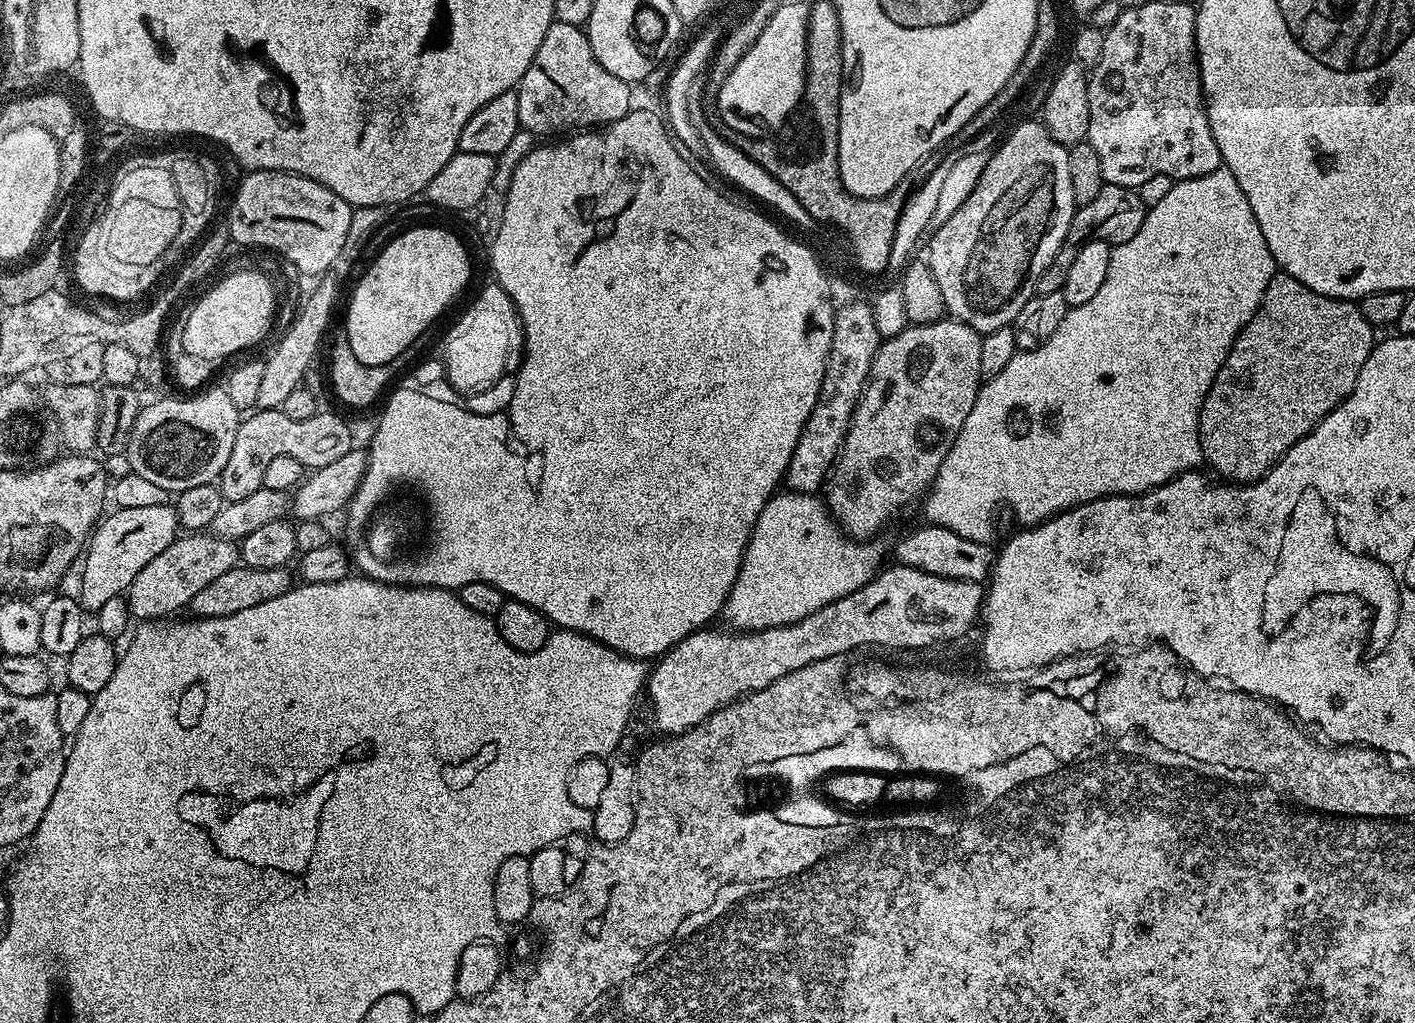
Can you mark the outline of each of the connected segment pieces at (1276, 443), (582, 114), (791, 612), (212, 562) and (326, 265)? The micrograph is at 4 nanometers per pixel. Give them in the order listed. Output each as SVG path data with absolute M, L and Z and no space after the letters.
M1283 274L1273 276L1270 286L1266 286L1266 294L1258 306L1258 310L1240 331L1234 346L1230 346L1230 354L1226 354L1226 362L1222 362L1222 370L1218 370L1218 374L1206 394L1206 402L1202 402L1200 445L1206 464L1209 464L1220 475L1217 477L1227 478L1239 485L1252 484L1255 480L1262 479L1288 453L1290 446L1294 446L1304 436L1309 436L1316 428L1316 424L1322 422L1322 418L1326 418L1326 414L1330 414L1336 409L1354 390L1354 386L1358 382L1358 374L1362 374L1362 366L1374 347L1372 335L1374 335L1374 329L1360 313L1359 303L1351 300L1336 300L1332 296L1318 294L1314 290L1302 286L1302 282L1298 282L1293 276Z
M556 20L550 30L546 30L546 38L542 38L542 46L538 46L538 54L534 54L534 62L530 62L530 70L526 70L515 94L521 129L536 138L551 137L548 135L559 128L592 130L613 124L630 111L629 81L614 78L614 74L594 58L583 27L561 20Z
M777 491L754 522L722 620L745 632L793 624L869 584L881 571L883 556L876 542L857 542L845 535L819 495Z
M207 531L181 535L134 578L126 593L129 613L140 622L163 621L171 612L187 609L198 590L237 564L238 548L233 541Z
M252 170L240 184L236 197L232 200L232 209L226 215L231 239L237 244L253 244L261 250L271 250L290 258L290 265L305 277L316 278L327 273L335 259L342 254L346 234L350 231L350 218L353 207L338 194L334 194L326 186L314 182L305 176L296 176L293 172L261 172Z

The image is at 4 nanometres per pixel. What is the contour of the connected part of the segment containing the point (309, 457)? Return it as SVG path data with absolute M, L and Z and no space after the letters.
M279 408L256 410L245 415L234 438L234 450L230 450L230 458L218 477L220 495L228 502L249 497L264 486L262 474L266 474L266 466L281 454L298 458L305 470L315 470L342 458L342 454L352 449L350 428L347 419L324 410L318 410L310 418L289 418Z

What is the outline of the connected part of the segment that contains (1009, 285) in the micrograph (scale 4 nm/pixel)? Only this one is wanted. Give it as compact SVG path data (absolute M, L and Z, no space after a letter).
M1039 119L1013 127L989 155L988 164L970 196L938 224L928 244L926 259L942 289L947 315L981 334L1009 327L1022 306L1036 295L1038 278L1042 278L1042 270L1058 254L1077 207L1074 186L1070 186L1068 148L1058 143Z

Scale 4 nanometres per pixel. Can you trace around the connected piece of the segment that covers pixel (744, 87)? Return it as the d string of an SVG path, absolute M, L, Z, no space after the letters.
M785 2L780 9L766 22L762 34L754 42L754 46L730 70L730 74L722 82L722 86L715 89L716 108L720 111L719 123L725 124L728 132L741 132L747 136L768 138L780 131L788 123L793 112L801 103L804 94L804 70L808 67L806 58L806 38L808 37L808 9L809 5Z

